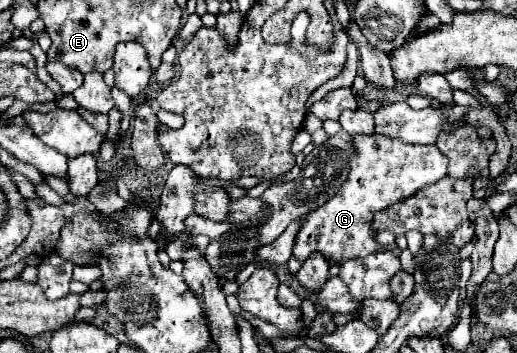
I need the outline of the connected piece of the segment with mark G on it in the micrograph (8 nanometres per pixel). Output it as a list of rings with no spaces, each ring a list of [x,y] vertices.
[[[353,136],[353,142],[357,154],[351,158],[349,178],[331,200],[307,214],[303,228],[299,228],[293,248],[299,262],[313,252],[323,254],[331,262],[341,262],[349,258],[363,258],[379,250],[381,246],[375,242],[375,232],[371,230],[375,212],[389,208],[391,204],[413,196],[427,184],[435,184],[447,176],[449,160],[435,144],[411,146],[383,136]]]

